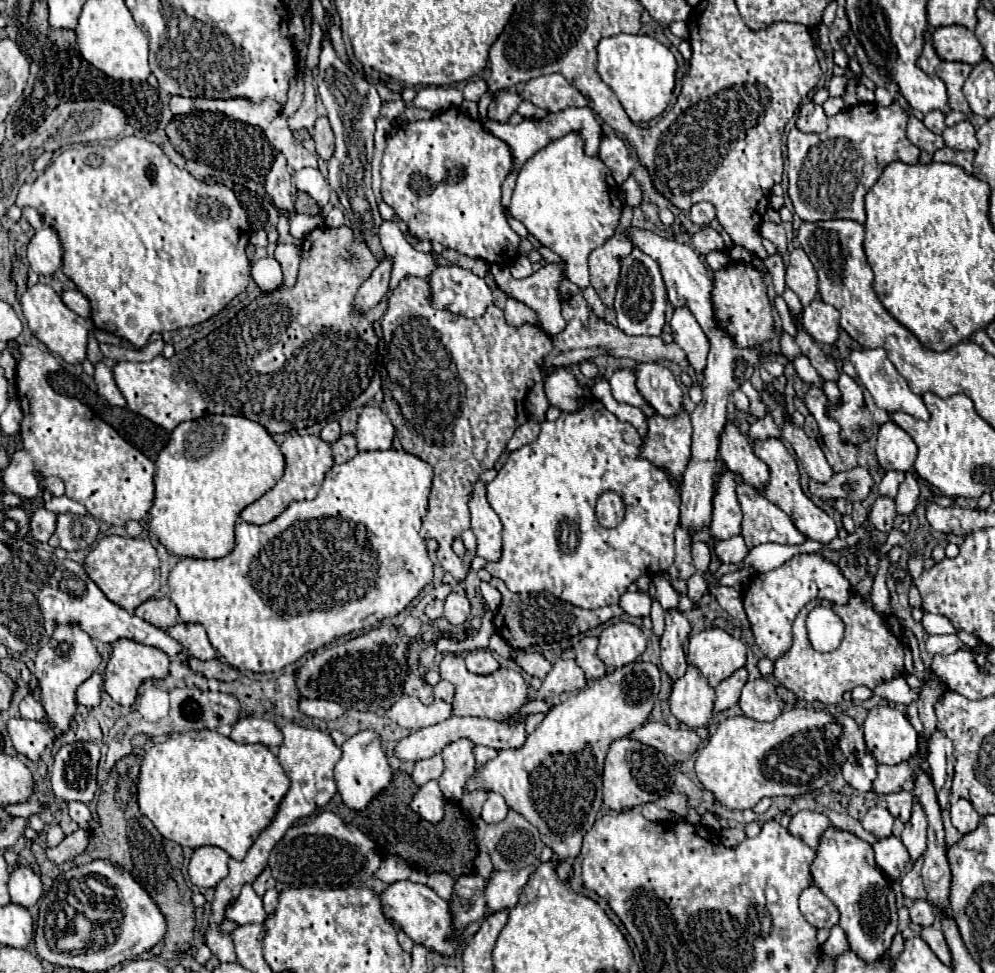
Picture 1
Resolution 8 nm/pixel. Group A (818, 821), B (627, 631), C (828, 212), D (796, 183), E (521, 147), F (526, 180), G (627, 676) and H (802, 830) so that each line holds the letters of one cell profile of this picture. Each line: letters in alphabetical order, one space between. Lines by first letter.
A H
B
C D
E
F
G

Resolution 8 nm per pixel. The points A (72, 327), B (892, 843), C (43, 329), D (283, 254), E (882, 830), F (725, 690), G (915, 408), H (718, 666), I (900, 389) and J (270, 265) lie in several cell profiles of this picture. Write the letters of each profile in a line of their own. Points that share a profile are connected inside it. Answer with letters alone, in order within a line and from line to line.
A C
B
D
E
F
G I
H
J

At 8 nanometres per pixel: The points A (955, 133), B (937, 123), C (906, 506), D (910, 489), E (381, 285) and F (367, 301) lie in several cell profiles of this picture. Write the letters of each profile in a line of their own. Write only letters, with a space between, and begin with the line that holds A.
A
B
C D
E F

